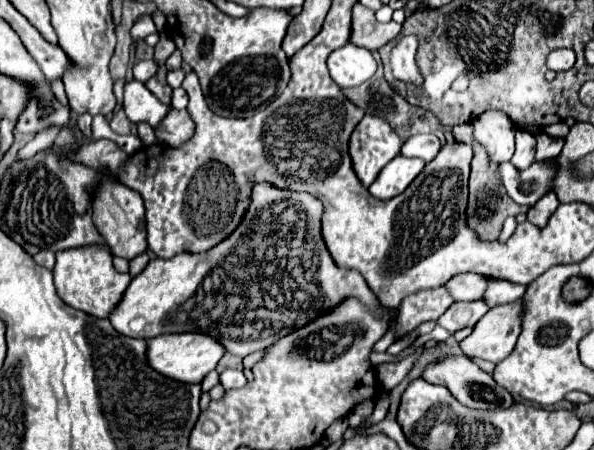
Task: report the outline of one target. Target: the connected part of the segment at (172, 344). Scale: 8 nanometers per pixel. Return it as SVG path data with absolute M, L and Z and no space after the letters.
M183 332L183 334L163 334L157 338L147 340L147 360L151 368L155 368L159 374L179 380L179 382L189 382L189 384L199 384L203 376L211 370L215 370L217 362L225 354L223 344L219 344L211 336L203 336L199 332Z

